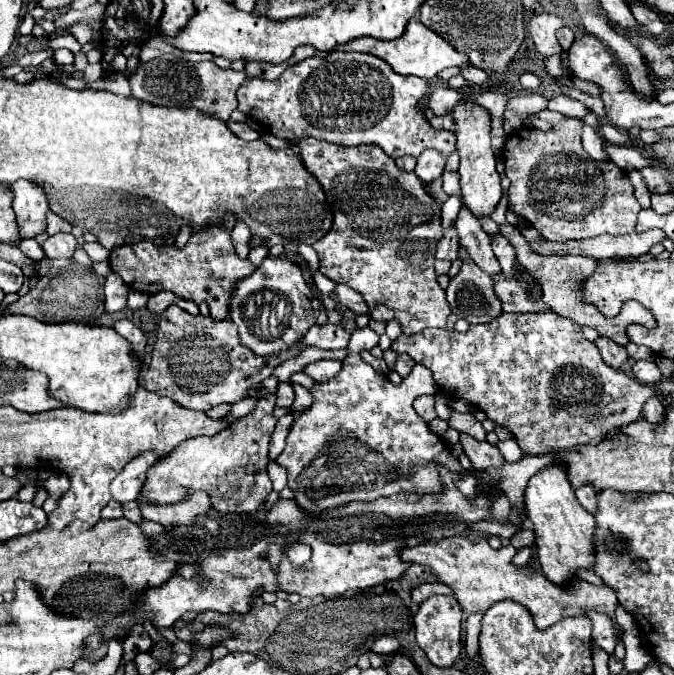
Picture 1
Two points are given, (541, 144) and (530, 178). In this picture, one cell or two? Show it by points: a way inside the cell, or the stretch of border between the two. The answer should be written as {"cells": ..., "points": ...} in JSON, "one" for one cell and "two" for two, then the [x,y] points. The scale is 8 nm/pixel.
{"cells":"one","points":[[526,171]]}

